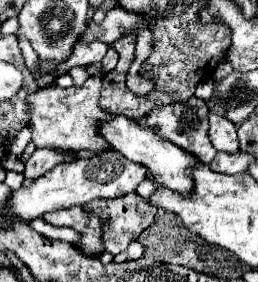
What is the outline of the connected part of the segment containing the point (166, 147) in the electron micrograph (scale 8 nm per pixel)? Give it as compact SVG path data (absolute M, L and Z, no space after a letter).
M109 116L105 122L99 124L99 134L127 160L145 166L147 172L153 176L153 180L159 186L165 186L165 188L171 188L171 190L183 192L183 194L187 194L191 190L193 180L189 180L189 176L185 176L185 168L195 166L199 162L189 158L189 154L185 154L181 148L177 148L173 142L169 142L161 134L157 134L155 128L145 128L127 116Z

